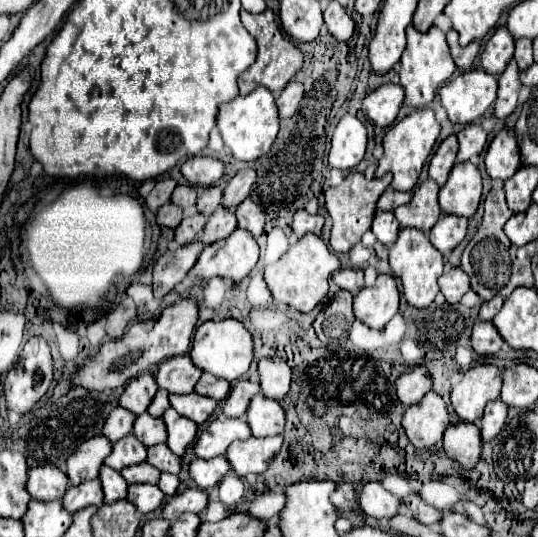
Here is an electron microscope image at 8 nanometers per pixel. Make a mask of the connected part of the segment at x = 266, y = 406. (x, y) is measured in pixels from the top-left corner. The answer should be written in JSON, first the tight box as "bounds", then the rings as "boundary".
{"bounds":[246,394,284,436],"boundary":[[[256,394],[246,410],[252,436],[274,436],[284,432],[284,410],[276,400]]]}

